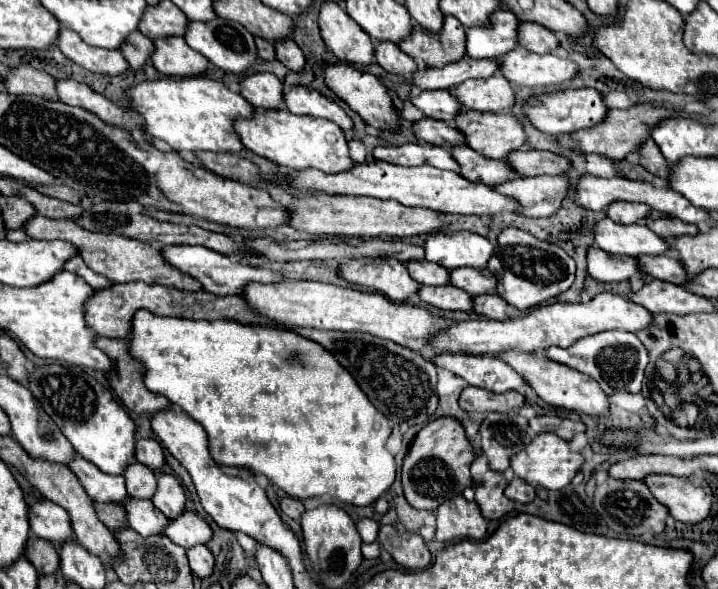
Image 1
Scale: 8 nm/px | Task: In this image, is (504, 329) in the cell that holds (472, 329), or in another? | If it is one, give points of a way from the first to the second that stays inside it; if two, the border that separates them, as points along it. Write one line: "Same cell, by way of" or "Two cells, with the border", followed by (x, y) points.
Same cell, by way of (474, 336)

